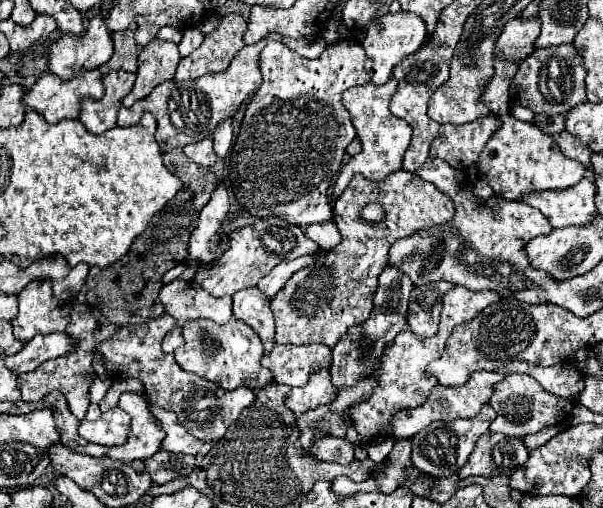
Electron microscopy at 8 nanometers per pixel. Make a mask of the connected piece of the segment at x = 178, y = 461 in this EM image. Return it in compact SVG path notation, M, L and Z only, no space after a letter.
M159 450L157 454L145 460L145 466L153 484L165 484L165 482L171 482L173 478L187 476L195 468L195 458Z

